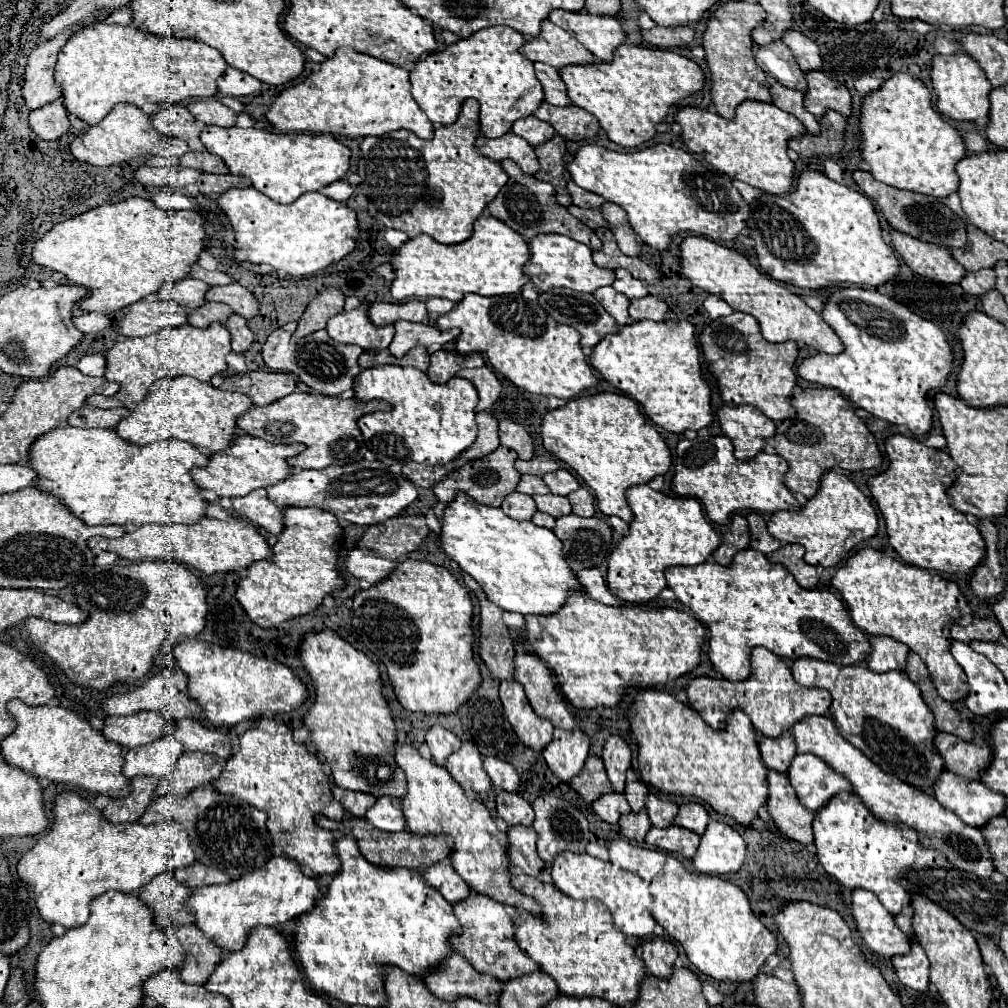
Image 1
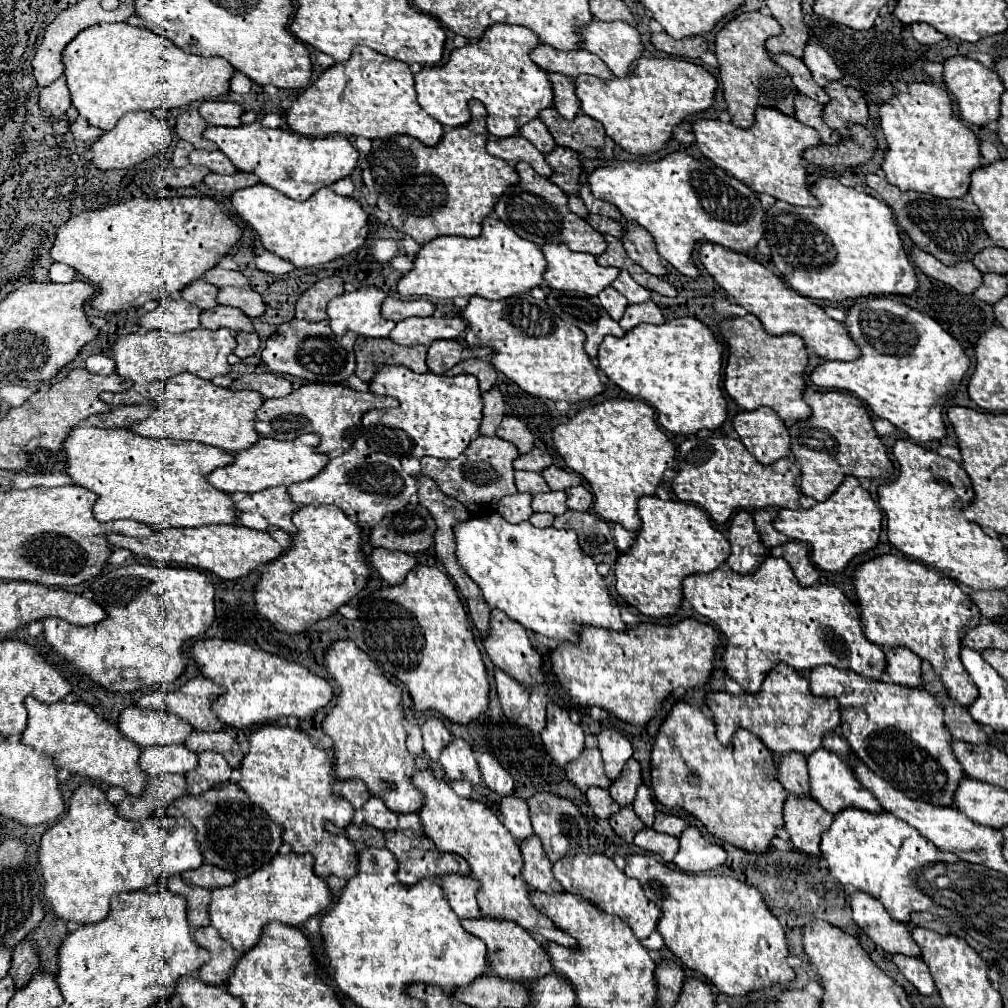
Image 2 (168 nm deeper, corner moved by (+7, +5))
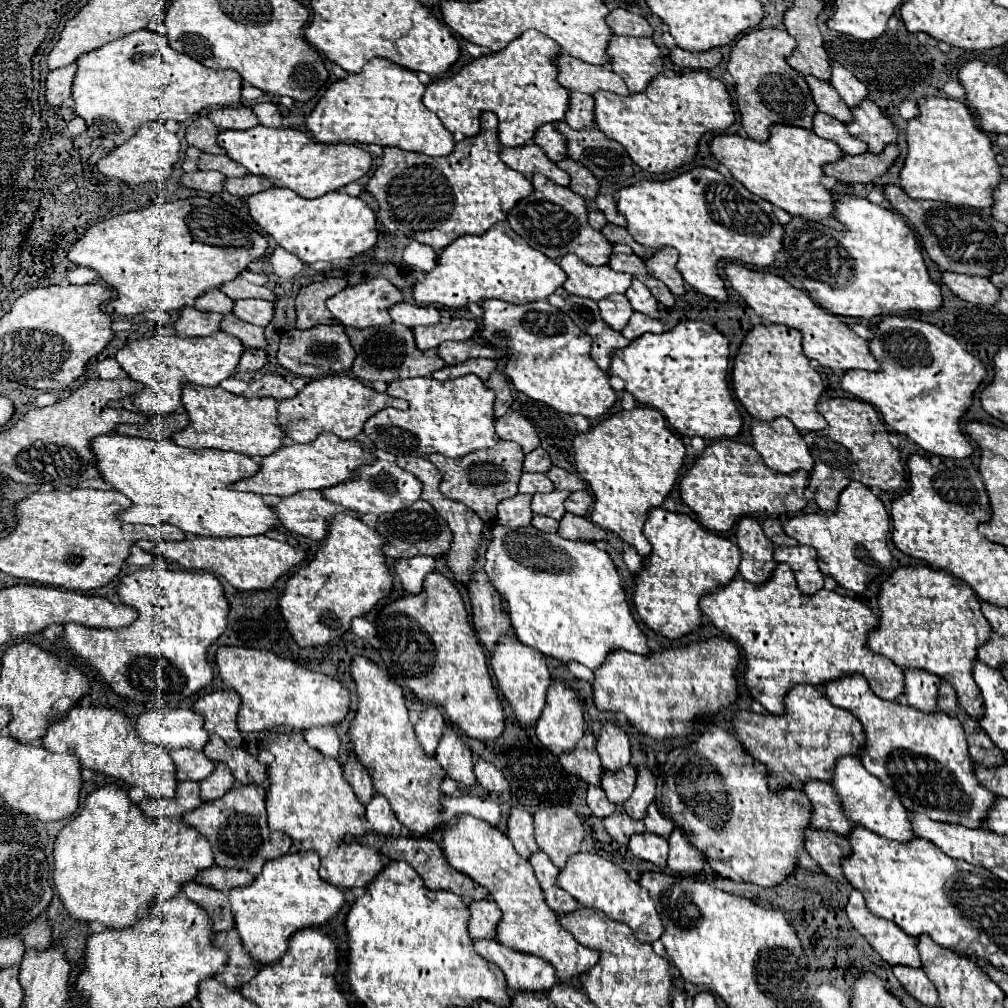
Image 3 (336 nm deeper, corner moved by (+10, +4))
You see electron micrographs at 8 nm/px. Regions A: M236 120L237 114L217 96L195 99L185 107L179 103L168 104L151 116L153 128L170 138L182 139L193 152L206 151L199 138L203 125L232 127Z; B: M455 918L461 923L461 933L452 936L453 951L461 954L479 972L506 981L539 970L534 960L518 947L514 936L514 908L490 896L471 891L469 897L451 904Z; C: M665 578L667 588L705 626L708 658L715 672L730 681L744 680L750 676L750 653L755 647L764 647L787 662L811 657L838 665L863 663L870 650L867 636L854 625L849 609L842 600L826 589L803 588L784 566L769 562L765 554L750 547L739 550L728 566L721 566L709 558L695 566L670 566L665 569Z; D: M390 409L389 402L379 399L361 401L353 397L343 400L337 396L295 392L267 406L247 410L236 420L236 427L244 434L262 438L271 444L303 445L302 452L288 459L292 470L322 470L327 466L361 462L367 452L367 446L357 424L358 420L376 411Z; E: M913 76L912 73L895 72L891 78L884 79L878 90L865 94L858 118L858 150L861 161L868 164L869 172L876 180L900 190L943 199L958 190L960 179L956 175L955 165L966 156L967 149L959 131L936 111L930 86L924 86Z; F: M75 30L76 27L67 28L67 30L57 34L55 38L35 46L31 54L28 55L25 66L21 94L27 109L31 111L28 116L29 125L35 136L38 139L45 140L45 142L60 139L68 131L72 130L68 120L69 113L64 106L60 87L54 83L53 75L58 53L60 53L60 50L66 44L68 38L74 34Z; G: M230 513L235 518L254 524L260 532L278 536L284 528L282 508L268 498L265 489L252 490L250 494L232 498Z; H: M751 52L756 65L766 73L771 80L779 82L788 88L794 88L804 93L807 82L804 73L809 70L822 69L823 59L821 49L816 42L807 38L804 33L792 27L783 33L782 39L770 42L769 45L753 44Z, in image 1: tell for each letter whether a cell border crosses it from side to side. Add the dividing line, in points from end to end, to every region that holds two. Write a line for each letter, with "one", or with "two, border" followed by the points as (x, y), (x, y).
A: two, border (184, 107), (192, 116), (202, 125)
B: one
C: one
D: one
E: one
F: two, border (61, 97), (46, 103), (31, 111)
G: one
H: two, border (781, 39), (793, 56), (804, 72)

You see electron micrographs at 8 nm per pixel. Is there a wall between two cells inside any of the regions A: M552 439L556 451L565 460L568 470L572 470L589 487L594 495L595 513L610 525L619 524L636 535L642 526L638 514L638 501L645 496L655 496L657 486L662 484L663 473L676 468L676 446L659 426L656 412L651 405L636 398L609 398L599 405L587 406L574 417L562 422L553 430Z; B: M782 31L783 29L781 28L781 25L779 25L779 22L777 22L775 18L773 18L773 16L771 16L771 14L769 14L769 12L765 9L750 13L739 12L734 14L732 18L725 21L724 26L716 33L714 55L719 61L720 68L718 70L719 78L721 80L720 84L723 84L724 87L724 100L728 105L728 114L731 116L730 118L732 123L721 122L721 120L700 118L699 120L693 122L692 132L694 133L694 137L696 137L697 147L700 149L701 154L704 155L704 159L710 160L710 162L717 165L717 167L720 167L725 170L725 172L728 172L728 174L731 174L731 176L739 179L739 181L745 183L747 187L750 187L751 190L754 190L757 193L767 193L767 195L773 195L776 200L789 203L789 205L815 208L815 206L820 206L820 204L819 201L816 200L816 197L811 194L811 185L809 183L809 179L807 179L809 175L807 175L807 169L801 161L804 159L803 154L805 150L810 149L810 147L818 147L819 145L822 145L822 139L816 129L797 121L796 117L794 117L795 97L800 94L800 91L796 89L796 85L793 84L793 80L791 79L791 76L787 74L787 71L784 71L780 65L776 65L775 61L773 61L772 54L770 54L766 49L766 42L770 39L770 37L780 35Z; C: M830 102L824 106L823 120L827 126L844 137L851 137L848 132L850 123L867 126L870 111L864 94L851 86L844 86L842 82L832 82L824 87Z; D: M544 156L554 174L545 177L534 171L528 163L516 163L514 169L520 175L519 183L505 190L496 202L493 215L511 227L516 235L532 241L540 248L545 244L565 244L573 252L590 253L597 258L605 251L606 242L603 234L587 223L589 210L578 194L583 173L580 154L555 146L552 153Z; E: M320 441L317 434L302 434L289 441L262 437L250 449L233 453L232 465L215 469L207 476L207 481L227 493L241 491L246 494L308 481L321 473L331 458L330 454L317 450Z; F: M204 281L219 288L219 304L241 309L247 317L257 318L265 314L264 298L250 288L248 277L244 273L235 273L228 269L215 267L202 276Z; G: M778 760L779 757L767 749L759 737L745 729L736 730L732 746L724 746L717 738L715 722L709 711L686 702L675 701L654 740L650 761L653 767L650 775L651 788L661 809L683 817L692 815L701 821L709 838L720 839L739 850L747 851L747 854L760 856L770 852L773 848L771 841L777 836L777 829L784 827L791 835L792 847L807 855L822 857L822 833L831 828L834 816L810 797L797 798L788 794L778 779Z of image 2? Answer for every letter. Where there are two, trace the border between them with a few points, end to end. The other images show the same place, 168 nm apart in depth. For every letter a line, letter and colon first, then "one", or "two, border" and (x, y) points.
A: one
B: two, border (793, 116), (775, 108), (760, 106), (754, 112), (754, 120), (747, 128), (731, 124)
C: one
D: two, border (547, 177), (567, 195), (568, 206), (576, 214), (585, 218)
E: one
F: two, border (249, 287), (227, 285), (219, 288)
G: two, border (787, 793), (783, 803), (784, 826)

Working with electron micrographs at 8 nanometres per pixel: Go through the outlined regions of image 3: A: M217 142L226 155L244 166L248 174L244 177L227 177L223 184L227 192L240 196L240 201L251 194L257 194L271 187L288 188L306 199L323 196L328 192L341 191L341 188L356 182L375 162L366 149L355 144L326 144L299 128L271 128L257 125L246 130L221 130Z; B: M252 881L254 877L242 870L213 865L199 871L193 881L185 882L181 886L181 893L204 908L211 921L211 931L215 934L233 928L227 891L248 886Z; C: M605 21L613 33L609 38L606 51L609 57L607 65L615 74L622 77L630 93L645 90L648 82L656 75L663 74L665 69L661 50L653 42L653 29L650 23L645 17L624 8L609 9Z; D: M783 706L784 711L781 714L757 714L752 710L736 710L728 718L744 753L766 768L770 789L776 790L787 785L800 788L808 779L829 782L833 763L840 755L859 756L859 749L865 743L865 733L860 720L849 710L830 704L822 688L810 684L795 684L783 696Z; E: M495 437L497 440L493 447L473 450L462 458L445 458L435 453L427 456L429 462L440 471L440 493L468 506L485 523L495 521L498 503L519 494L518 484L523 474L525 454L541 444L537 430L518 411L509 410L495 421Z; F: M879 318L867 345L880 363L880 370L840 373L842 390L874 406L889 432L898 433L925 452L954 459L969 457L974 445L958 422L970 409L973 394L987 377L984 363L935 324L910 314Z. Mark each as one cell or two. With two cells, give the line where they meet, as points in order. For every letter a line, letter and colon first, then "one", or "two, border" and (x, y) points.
A: two, border (248, 173), (265, 177), (272, 186)
B: two, border (193, 881), (210, 886), (226, 892)
C: two, border (613, 33), (633, 36), (652, 37)
D: one
E: two, border (497, 438), (515, 441), (524, 454)
F: one

